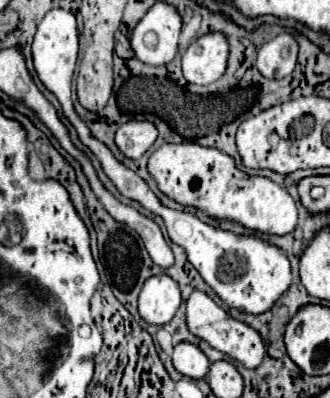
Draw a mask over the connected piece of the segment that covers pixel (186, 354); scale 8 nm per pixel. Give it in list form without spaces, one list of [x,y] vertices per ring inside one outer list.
[[[180,342],[174,346],[172,352],[172,362],[174,368],[188,376],[188,378],[206,378],[208,370],[210,370],[210,360],[206,358],[206,354],[192,342]]]

